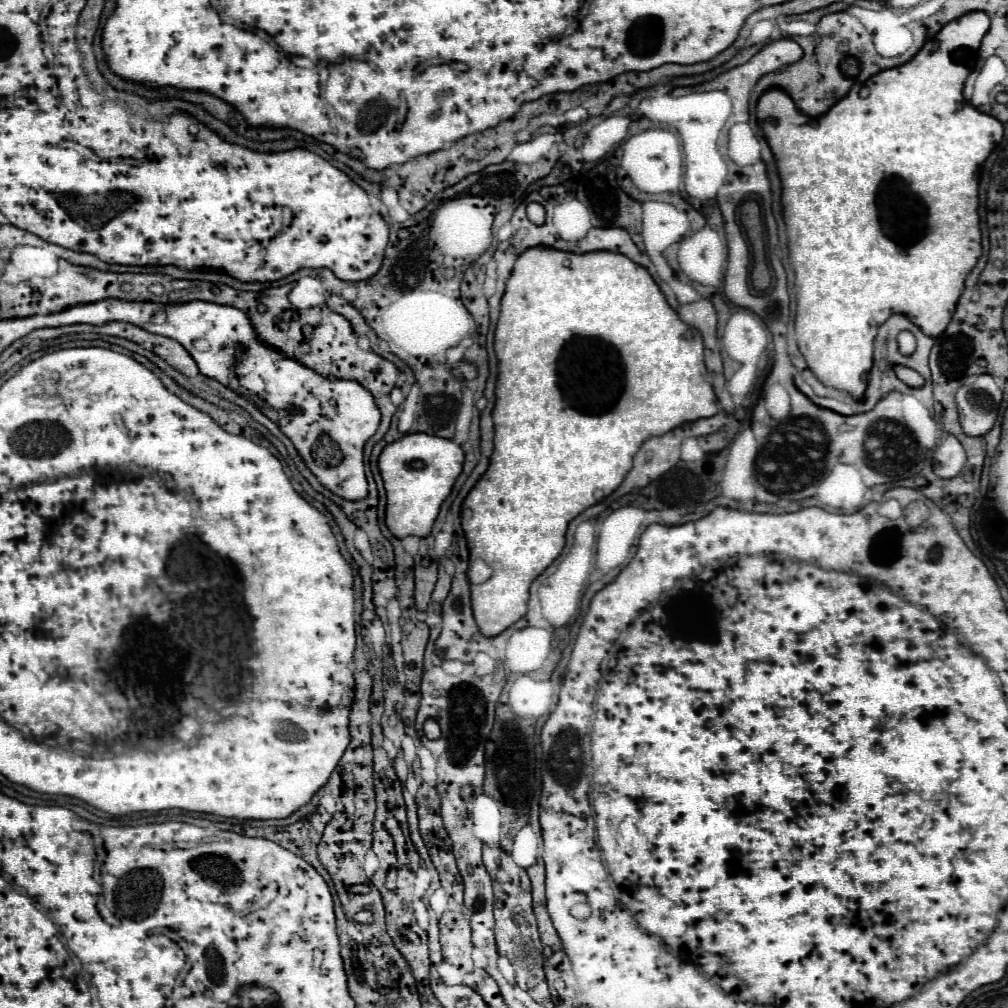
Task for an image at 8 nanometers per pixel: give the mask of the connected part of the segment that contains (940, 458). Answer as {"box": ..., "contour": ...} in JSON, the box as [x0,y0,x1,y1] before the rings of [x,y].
{"box":[932,434,966,478],"contour":[[[952,434],[944,436],[944,440],[936,446],[932,456],[934,474],[940,478],[954,478],[964,464],[966,464],[966,452],[962,444]]]}

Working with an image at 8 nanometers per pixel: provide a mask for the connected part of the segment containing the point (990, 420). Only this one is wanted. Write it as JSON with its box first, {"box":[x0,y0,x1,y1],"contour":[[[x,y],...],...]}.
{"box":[956,374,1002,436],"contour":[[[988,374],[972,378],[956,392],[960,424],[968,436],[984,436],[998,418],[1002,390]]]}

